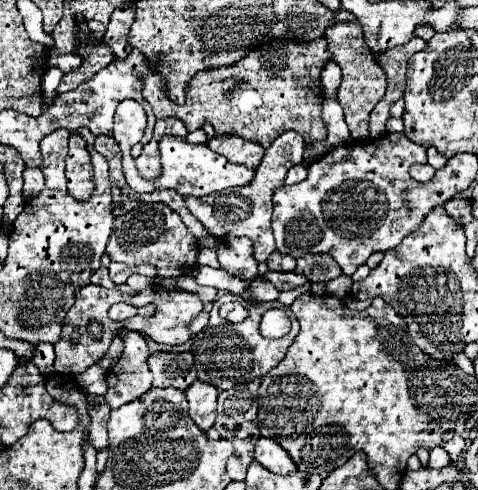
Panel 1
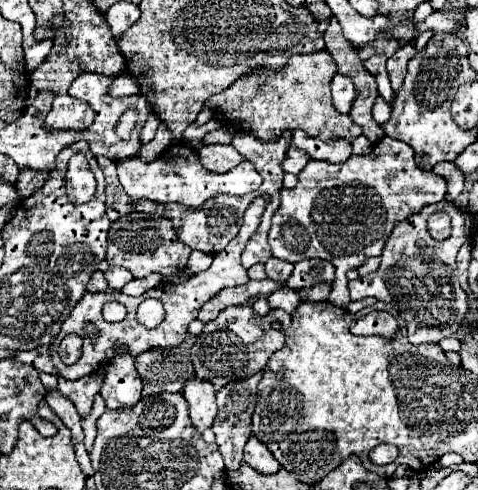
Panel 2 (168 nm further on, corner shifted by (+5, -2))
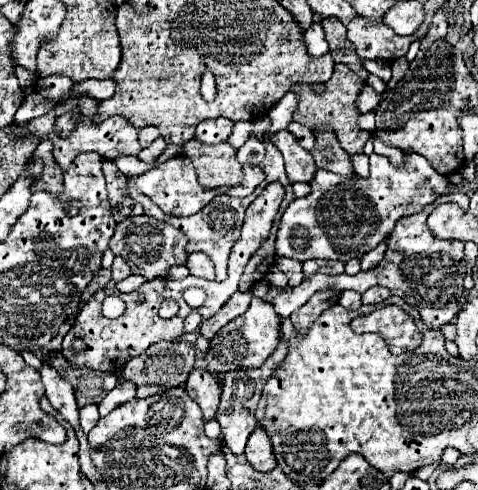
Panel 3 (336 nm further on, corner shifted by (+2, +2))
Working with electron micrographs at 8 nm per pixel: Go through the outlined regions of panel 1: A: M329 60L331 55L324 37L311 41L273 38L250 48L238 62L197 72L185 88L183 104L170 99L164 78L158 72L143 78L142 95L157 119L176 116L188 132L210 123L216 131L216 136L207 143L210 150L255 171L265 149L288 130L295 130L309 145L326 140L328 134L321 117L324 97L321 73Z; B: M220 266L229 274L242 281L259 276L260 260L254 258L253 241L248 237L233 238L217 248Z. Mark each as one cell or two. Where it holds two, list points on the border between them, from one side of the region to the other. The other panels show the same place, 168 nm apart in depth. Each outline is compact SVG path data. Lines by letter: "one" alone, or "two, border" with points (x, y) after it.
A: two, border (216, 135), (235, 132), (257, 141), (264, 149)
B: one

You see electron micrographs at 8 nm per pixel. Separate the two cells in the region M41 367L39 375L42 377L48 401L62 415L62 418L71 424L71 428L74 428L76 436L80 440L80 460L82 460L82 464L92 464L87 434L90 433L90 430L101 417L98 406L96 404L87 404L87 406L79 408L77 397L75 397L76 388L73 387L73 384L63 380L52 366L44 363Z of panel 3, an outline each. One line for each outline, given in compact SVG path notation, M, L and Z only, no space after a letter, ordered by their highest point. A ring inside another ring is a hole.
M44 363L39 370L42 377L43 387L45 387L45 395L55 410L62 415L62 418L71 424L74 428L78 440L80 440L80 460L82 464L92 464L89 455L89 444L87 442L87 434L84 434L79 424L79 407L77 397L75 397L76 388L73 384L66 382L60 377L60 374L52 366Z
M87 404L87 406L79 408L79 424L84 434L90 433L90 430L98 423L100 417L99 409L96 404Z

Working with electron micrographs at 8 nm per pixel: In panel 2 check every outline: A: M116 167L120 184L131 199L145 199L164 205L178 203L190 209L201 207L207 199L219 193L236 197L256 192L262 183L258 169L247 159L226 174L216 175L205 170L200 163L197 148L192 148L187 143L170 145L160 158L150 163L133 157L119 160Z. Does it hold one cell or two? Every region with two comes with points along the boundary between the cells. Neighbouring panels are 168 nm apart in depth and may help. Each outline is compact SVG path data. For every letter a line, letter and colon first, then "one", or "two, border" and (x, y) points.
A: one

